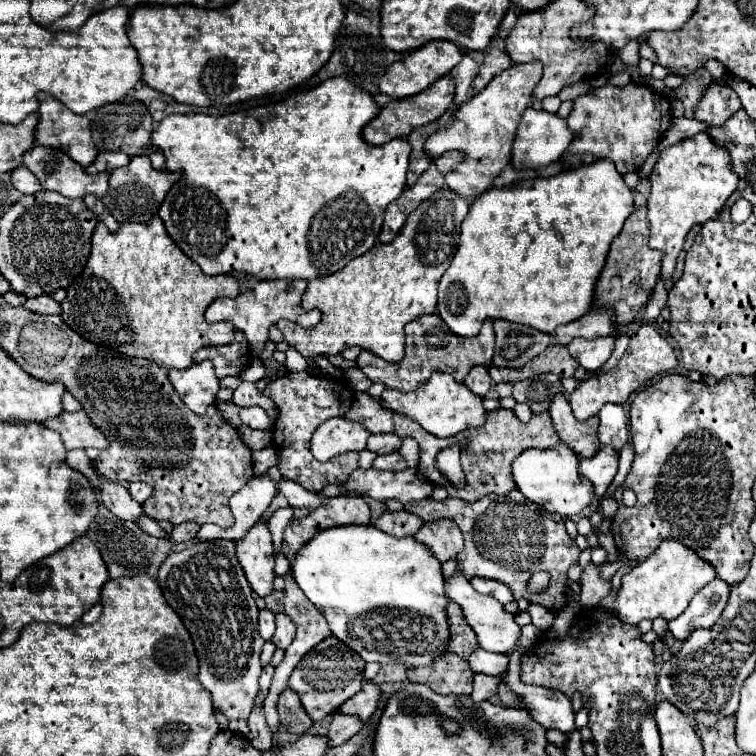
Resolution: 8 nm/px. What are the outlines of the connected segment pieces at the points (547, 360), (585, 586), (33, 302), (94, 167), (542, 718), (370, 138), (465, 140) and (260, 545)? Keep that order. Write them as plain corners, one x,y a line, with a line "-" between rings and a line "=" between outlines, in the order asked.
548,346
546,352
542,352
538,358
534,358
532,366
538,374
552,372
562,378
568,378
576,372
578,362
572,360
572,356
568,356
568,350
564,346
=
588,564
580,576
580,586
582,586
582,594
580,594
580,604
586,608
594,608
600,604
602,598
606,598
612,590
612,586
608,586
608,578
604,578
600,574
600,566
596,564
=
36,296
24,302
24,308
36,312
36,314
58,314
60,306
52,296
=
100,152
96,156
96,160
86,168
88,174
98,174
98,172
112,172
114,168
126,166
130,162
130,158
122,152
=
514,650
510,656
508,674
502,678
508,688
522,698
522,708
530,712
532,720
538,720
538,724
546,730
560,730
564,734
570,734
574,730
574,712
572,702
558,690
542,688
542,686
528,686
520,682
520,658
526,654
526,650
=
444,76
440,80
436,80
430,88
426,88
424,92
416,94
416,96
410,96
410,98
402,98
402,100
390,100
382,110
380,114
370,120
364,130
362,130
362,138
372,144
372,146
380,146
380,144
386,144
394,138
406,138
414,128
418,126
424,126
436,118
440,118
452,104
454,100
454,82
450,76
=
512,64
504,72
500,72
484,90
476,92
474,98
458,104
454,118
440,130
436,130
424,142
424,152
432,158
440,158
448,150
458,150
464,154
462,164
454,172
448,172
448,188
464,198
478,198
486,192
494,178
508,166
510,150
514,142
514,132
520,122
520,114
532,102
532,90
542,78
542,64
=
264,520
256,522
246,536
236,542
236,558
244,568
244,576
250,588
266,598
272,594
274,582
274,546
268,524

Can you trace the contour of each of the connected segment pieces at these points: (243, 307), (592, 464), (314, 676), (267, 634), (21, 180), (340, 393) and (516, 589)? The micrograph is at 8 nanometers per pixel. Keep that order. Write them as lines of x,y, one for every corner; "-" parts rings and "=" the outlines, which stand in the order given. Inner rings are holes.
262,280
256,282
254,288
246,290
244,294
238,294
236,298
218,298
214,300
208,310
206,310
206,322
214,324
214,322
232,322
238,330
244,332
248,346
252,350
252,354
260,354
264,350
264,344
268,340
268,330
272,324
276,324
278,320
290,320
302,328
312,328
320,322
320,312
312,310
306,312
300,306
300,298
306,290
306,280
=
604,446
592,458
582,460
578,472
592,484
594,496
602,498
618,472
618,452
=
334,636
326,638
298,662
288,680
288,688
292,692
298,692
300,702
312,720
322,720
324,716
332,714
344,700
352,698
362,688
364,660
354,650
344,648
346,644
340,642
338,638
=
260,610
260,618
258,618
258,632
264,640
270,640
274,634
274,614
270,610
=
18,166
12,172
12,184
16,190
20,190
22,194
36,194
42,190
40,182
36,180
36,176
26,168
26,166
=
288,372
288,374
268,382
266,388
264,388
264,394
268,398
272,398
276,402
276,406
278,406
278,420
276,420
276,424
272,428
272,440
280,450
278,468
280,468
282,476
296,482
296,484
300,484
308,492
320,492
328,484
344,484
344,480
348,480
350,472
354,468
358,468
358,460
356,460
356,464
324,464
324,462
318,462
310,452
310,438
312,438
314,430
320,426
320,422
330,420
334,416
344,416
350,410
352,400
354,400
354,390
350,388
350,384
346,380
332,380
332,378
324,376
324,374
316,376
312,372
=
512,490
508,496
488,494
478,502
464,502
458,498
446,498
444,502
436,502
432,498
424,498
420,502
408,502
404,506
406,512
416,514
422,522
434,522
440,518
454,520
464,534
464,548
456,556
458,570
470,580
474,576
494,578
512,588
514,598
526,598
530,604
540,604
550,612
558,612
566,602
566,570
578,562
580,548
566,534
564,520
556,514
544,512
538,504
524,500
518,490
-
536,570
546,570
550,574
550,586
546,592
532,594
526,590
528,578

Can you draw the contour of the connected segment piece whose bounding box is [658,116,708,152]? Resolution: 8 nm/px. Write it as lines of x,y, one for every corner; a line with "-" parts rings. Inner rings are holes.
676,118
674,122
672,122
672,126
668,128
668,132
664,134
664,138
660,140
660,146
658,146
658,150
662,152
664,148
668,148
668,146
672,146
672,144
678,144
680,140
686,140
686,138
692,138
692,136
696,136
698,132
704,132
708,128
708,124
704,124
704,122
698,122
698,120
688,120
688,118

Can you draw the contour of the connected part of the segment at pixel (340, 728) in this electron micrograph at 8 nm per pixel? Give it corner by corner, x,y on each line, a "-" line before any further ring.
334,714
332,716
332,724
328,730
328,744
330,746
340,746
346,740
350,740
354,734
360,732
364,724
360,722
358,716
344,716
344,714

